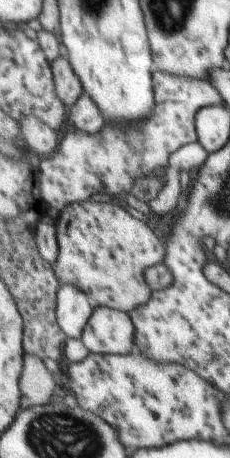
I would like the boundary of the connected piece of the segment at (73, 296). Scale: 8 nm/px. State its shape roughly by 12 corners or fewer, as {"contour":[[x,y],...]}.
{"contour":[[61,284],[57,320],[68,339],[82,339],[94,314],[89,295]]}

